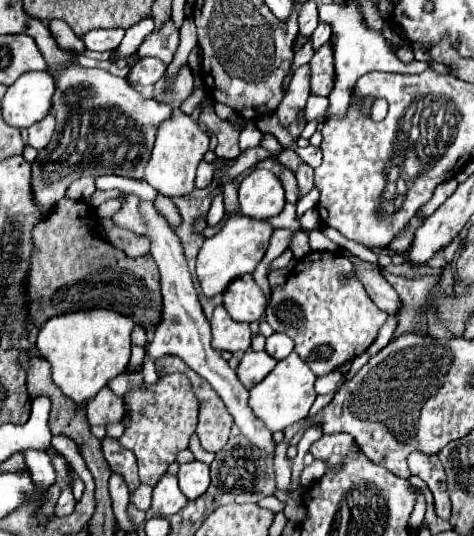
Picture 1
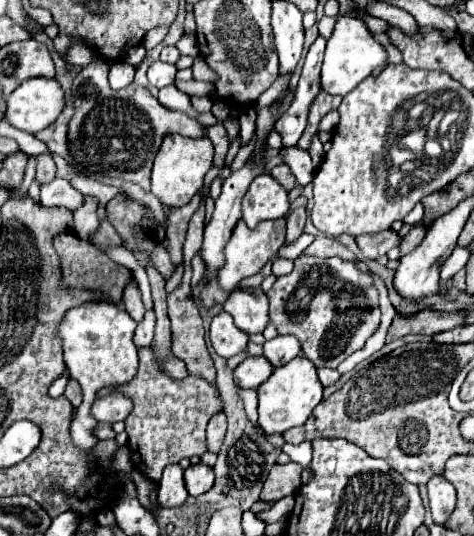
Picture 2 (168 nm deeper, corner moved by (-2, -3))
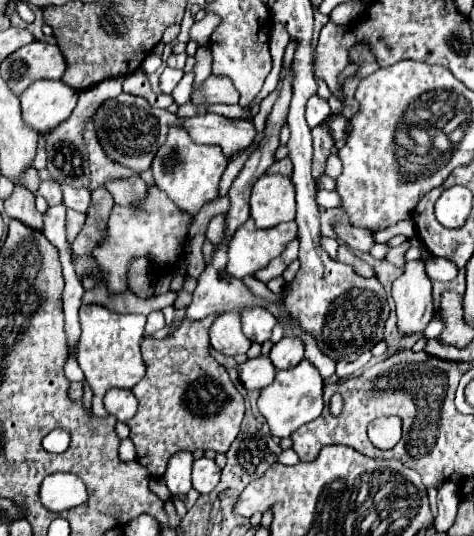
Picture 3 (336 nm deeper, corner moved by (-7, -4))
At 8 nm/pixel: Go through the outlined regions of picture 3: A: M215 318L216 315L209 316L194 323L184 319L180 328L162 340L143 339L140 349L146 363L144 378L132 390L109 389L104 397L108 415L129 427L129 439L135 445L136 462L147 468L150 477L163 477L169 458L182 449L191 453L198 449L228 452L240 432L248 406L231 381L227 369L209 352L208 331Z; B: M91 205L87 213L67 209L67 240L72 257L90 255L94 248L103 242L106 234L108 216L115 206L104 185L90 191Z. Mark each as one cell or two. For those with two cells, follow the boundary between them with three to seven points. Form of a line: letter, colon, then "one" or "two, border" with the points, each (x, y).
A: two, border (132, 390), (137, 401), (136, 412), (125, 422)
B: two, border (86, 213), (82, 227), (70, 243)

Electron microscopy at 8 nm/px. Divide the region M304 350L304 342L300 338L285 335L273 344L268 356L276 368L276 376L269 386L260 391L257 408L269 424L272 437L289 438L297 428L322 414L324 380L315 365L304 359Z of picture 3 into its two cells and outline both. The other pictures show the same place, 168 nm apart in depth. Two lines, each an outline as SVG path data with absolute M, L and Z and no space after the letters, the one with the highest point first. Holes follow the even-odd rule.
M285 335L273 344L268 358L276 369L293 368L304 360L304 342L297 337Z
M307 359L301 360L293 368L276 369L273 382L260 391L259 399L257 399L257 408L269 424L272 437L289 438L297 428L315 420L322 414L323 382L319 370Z

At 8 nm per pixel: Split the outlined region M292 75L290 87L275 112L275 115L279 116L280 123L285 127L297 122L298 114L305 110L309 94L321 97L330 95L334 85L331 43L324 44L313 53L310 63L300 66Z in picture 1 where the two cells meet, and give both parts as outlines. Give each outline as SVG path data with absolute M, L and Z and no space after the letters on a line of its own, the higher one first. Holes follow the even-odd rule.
M331 43L324 44L310 59L310 94L327 97L333 88L334 64Z
M310 65L300 66L292 75L290 87L275 112L275 115L279 116L280 123L285 127L289 127L292 122L296 123L298 114L305 110L310 94Z

